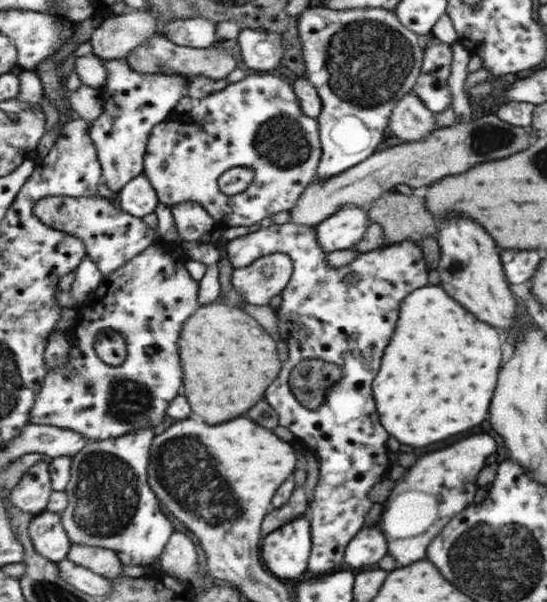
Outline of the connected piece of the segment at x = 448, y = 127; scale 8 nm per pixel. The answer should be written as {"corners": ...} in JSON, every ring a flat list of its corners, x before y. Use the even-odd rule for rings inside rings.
{"corners":[[450,107,436,113,434,119,434,124,438,128,431,131,424,139,372,153,367,160,346,169,339,175,310,184,296,207,289,211,291,221,316,227,320,221,326,220,344,204,354,204,367,210,374,200,378,200,383,192,390,191,396,184,404,183,410,188,428,185,434,179,464,173,476,163,494,161,518,153,526,149,530,141,525,127,504,123,493,114,477,114,469,122,459,124,455,123,455,114]]}

